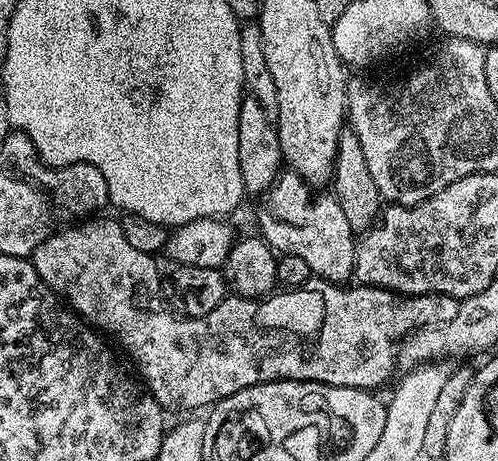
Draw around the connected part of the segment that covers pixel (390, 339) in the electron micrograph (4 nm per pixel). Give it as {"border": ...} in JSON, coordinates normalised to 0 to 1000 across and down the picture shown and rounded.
{"border":[[[173,473],[102,505],[66,547],[68,584],[108,640],[131,653],[171,701],[199,722],[223,720],[245,744],[279,811],[293,822],[291,839],[333,889],[414,889],[482,846],[548,824],[624,824],[685,842],[759,846],[795,800],[801,746],[839,711],[916,690],[924,657],[922,644],[900,638],[859,633],[849,642],[819,642],[775,625],[695,625],[703,620],[639,612],[629,623],[558,629],[524,651],[456,646],[422,692],[347,685],[333,670],[337,659],[325,640],[329,601],[317,592],[315,562],[289,551],[289,542],[271,542],[251,521],[235,475],[193,475],[201,473]]]}

